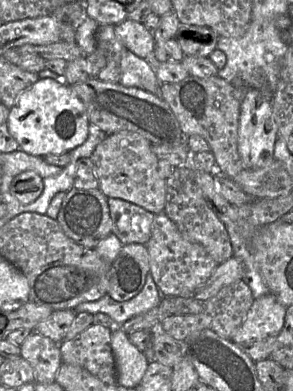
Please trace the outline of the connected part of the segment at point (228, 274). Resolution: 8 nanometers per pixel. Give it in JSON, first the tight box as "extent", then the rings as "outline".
{"extent":[190,256,244,301],"outline":[[[232,256],[225,262],[217,264],[208,280],[190,296],[194,299],[206,301],[216,295],[218,291],[231,283],[244,278],[242,262]]]}

